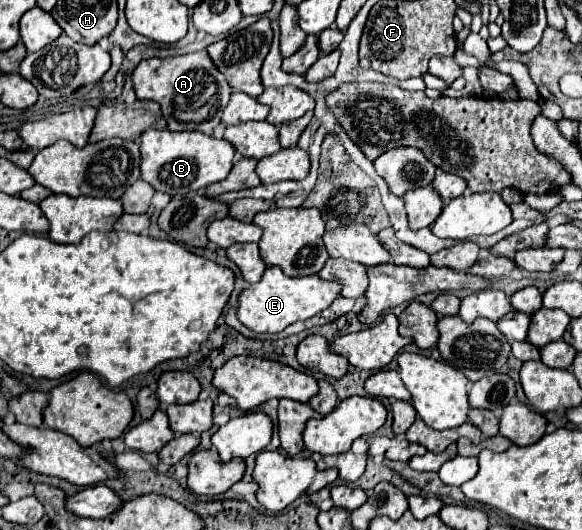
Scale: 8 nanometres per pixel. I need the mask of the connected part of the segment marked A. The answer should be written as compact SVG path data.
M205 50L175 58L143 60L131 78L139 100L155 100L161 104L167 130L171 132L199 130L203 134L213 134L213 128L221 124L221 114L233 92L229 82L225 82L225 74L213 66L213 60Z

